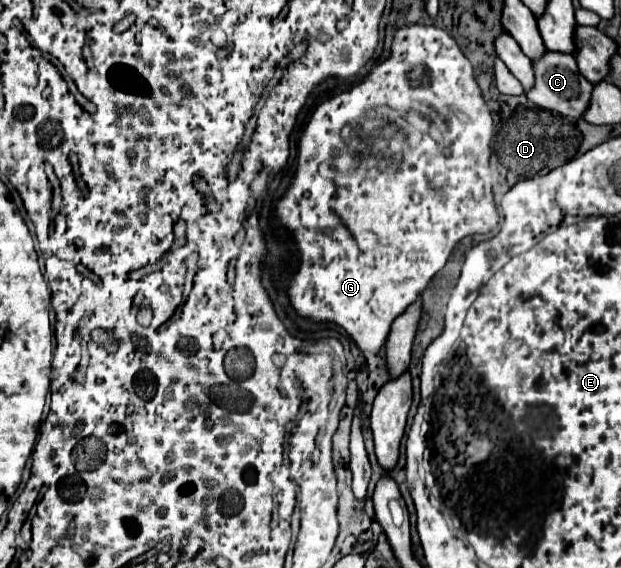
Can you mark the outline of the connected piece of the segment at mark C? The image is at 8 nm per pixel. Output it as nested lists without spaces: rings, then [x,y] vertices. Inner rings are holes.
[[[545,49],[545,55],[541,55],[541,59],[533,59],[533,73],[535,83],[529,91],[525,91],[525,97],[531,103],[535,103],[541,109],[563,113],[571,119],[581,119],[581,113],[589,105],[591,83],[579,73],[573,55],[561,55],[561,51]]]

